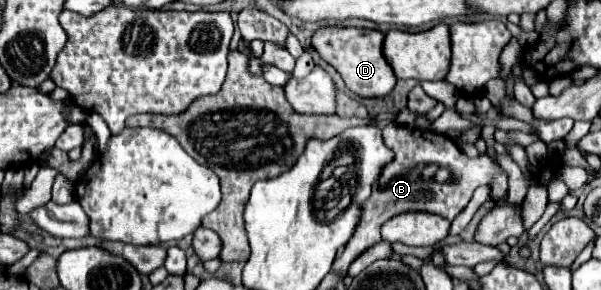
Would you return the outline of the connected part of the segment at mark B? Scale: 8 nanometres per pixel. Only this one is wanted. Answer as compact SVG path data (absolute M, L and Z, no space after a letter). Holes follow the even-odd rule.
M388 123L382 131L384 141L390 149L394 149L396 157L386 165L386 169L382 171L378 183L372 187L372 195L370 199L364 203L364 215L352 235L352 239L348 241L344 253L334 261L334 271L346 273L348 265L368 247L372 247L374 243L380 241L380 227L384 221L388 221L390 217L404 213L404 211L428 211L428 213L436 213L446 217L448 221L452 221L472 199L472 193L476 187L480 185L488 185L492 183L492 197L494 199L502 199L508 191L506 185L506 173L494 165L490 161L490 157L480 155L480 157L468 157L450 137L436 133L432 129L414 129L414 127L406 127L406 125L398 125L398 123ZM426 165L438 165L438 167L446 167L450 171L450 179L444 183L438 183L434 179L424 181L422 179L422 167Z

